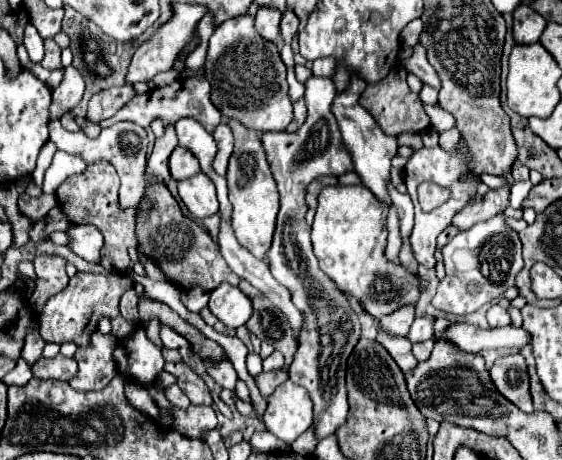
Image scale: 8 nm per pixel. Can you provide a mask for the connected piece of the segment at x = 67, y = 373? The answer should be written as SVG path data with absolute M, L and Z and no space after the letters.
M58 355L54 359L40 359L34 367L32 373L42 379L60 379L60 381L70 381L78 371L78 365L74 359L68 359L64 355Z

